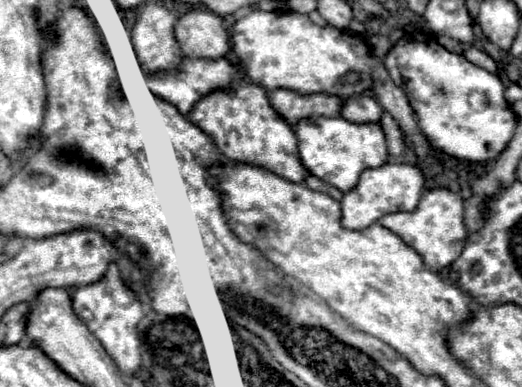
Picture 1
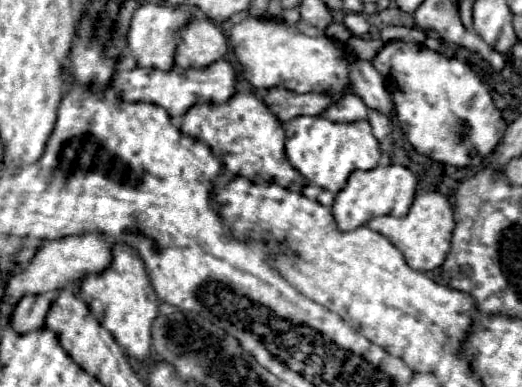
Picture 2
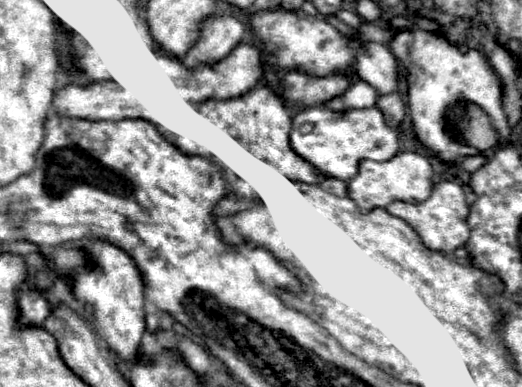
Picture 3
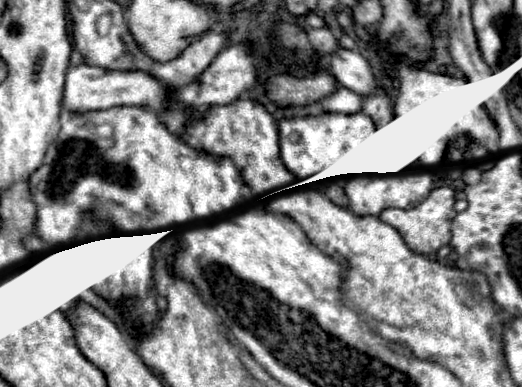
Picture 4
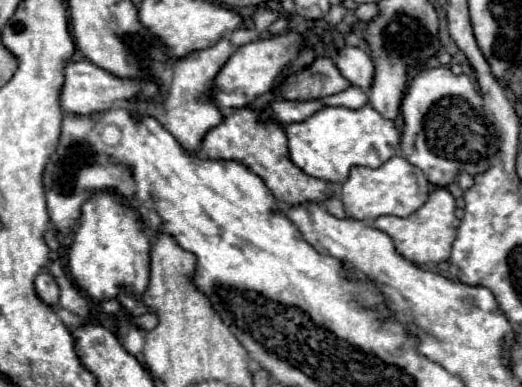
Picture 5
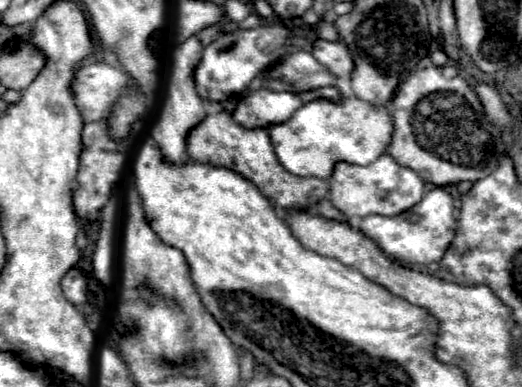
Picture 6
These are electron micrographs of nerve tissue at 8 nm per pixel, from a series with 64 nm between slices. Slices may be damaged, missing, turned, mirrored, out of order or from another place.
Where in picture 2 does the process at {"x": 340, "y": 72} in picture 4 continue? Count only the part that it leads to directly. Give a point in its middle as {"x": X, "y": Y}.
{"x": 367, "y": 83}

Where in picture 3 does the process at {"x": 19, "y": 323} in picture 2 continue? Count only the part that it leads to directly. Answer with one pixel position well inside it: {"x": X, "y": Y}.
{"x": 33, "y": 309}

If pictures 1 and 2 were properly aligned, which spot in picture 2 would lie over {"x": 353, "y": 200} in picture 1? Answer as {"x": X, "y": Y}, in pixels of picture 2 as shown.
{"x": 341, "y": 204}

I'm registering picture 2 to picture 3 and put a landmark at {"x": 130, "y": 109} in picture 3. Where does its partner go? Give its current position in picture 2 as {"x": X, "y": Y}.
{"x": 144, "y": 96}

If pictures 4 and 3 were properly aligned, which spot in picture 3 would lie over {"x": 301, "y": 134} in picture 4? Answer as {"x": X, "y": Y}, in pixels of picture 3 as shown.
{"x": 313, "y": 124}

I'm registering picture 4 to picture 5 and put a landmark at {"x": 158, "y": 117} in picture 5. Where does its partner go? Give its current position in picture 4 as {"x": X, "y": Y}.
{"x": 152, "y": 115}

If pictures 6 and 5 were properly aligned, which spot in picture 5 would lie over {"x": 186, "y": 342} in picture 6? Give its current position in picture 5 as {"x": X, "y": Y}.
{"x": 202, "y": 344}

